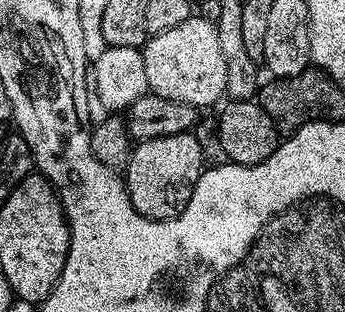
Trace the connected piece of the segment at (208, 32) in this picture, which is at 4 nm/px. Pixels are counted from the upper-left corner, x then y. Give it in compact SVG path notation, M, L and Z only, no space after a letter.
M193 17L157 35L148 35L142 54L148 90L153 95L203 109L225 94L225 61L215 23Z

